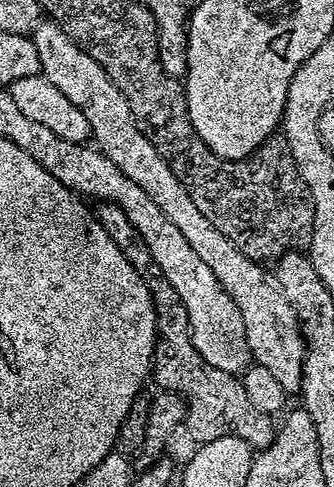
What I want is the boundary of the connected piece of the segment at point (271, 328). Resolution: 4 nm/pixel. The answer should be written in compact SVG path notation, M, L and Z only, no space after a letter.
M48 18L34 25L31 39L39 55L41 75L54 83L75 106L79 106L96 147L104 156L111 158L111 162L115 162L115 166L119 166L119 170L123 170L123 174L127 174L135 186L147 190L151 202L155 202L155 206L159 206L159 210L171 218L174 226L179 226L179 234L187 238L191 250L203 258L211 274L219 278L223 290L231 294L235 306L239 306L239 314L243 314L250 357L256 363L267 366L269 373L276 378L279 386L283 386L286 394L300 393L305 338L301 335L295 310L281 293L274 277L270 273L268 276L258 261L244 256L233 243L223 238L223 234L219 234L219 230L215 230L215 226L211 226L211 222L207 222L207 218L203 218L203 214L199 214L199 206L191 202L191 194L187 194L179 178L175 178L171 166L167 166L159 150L155 150L155 146L134 122L122 92L89 54Z

